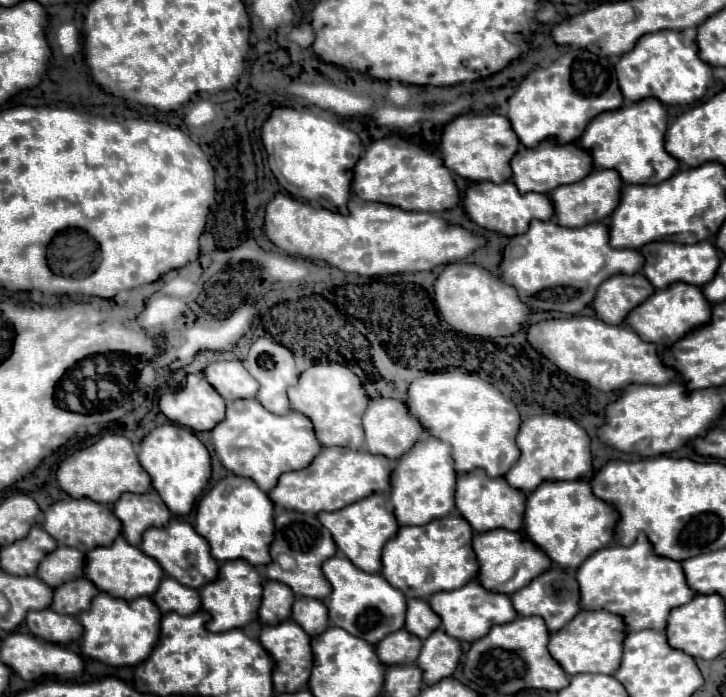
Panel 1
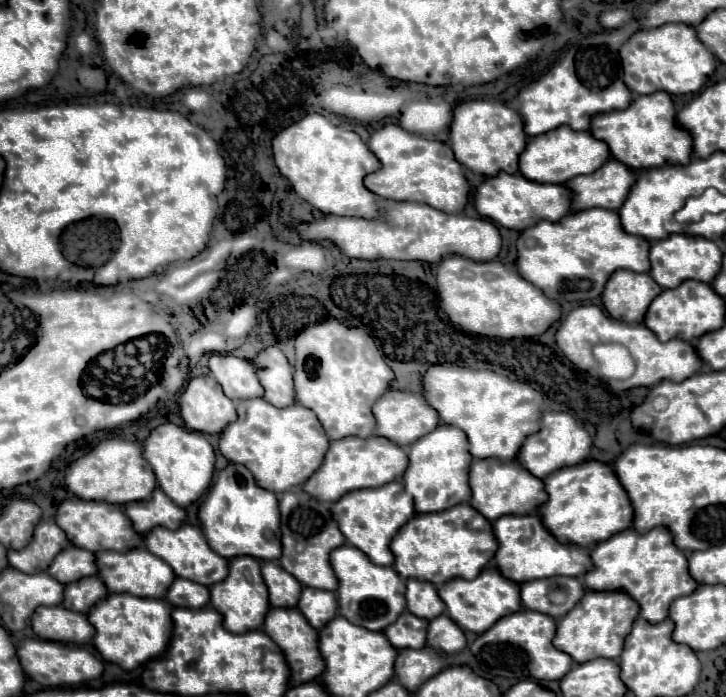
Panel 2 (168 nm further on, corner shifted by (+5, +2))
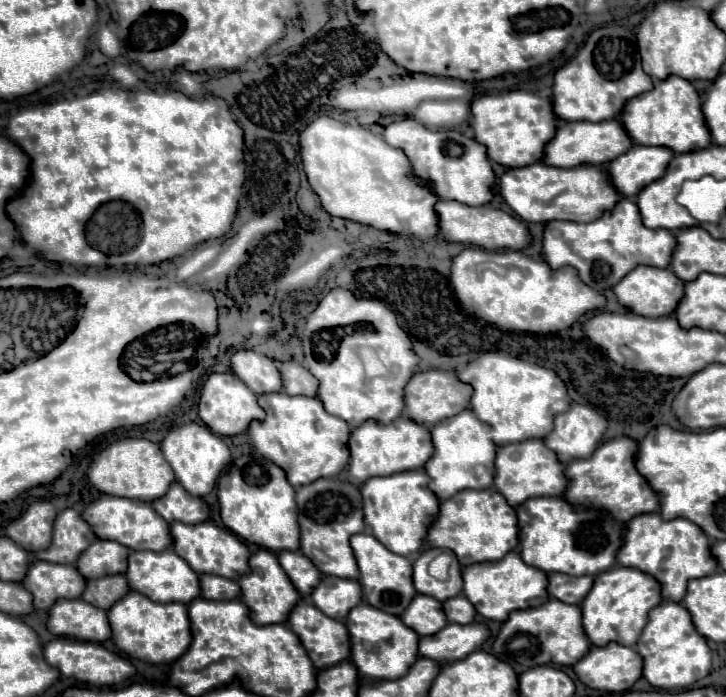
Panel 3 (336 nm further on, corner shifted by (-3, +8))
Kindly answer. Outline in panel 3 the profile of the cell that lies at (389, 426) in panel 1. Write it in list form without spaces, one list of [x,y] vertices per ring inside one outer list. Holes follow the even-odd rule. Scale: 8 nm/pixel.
[[[419,371],[405,385],[405,415],[423,425],[435,425],[447,417],[453,417],[469,407],[469,399],[473,395],[471,385],[465,385],[453,371]]]

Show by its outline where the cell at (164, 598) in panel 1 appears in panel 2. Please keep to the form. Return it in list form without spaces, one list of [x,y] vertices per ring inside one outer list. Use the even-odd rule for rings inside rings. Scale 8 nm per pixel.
[[[175,577],[175,581],[171,583],[171,587],[165,593],[165,601],[173,607],[201,609],[209,603],[209,589],[205,585]]]

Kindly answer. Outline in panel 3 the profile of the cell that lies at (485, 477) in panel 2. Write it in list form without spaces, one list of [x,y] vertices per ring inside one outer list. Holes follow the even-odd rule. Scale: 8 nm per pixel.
[[[525,439],[521,443],[499,447],[495,467],[495,485],[507,497],[509,505],[521,505],[529,497],[561,497],[569,485],[565,477],[565,465],[543,443],[543,439]]]

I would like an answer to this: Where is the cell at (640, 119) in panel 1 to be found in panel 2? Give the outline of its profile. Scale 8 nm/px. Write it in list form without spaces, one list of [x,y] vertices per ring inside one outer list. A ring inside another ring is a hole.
[[[657,91],[651,95],[639,95],[623,111],[609,111],[593,117],[589,133],[607,143],[611,157],[627,165],[631,171],[665,167],[669,163],[689,163],[691,161],[691,137],[685,129],[675,127],[675,109],[669,93]]]

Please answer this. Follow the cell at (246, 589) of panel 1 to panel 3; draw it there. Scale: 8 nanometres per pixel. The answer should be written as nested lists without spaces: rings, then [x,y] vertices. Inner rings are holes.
[[[259,549],[257,553],[251,555],[249,565],[251,565],[251,573],[243,575],[239,579],[239,585],[241,585],[241,591],[243,591],[241,599],[251,609],[253,621],[259,623],[259,625],[285,623],[289,619],[289,613],[293,611],[295,603],[301,599],[301,595],[295,589],[295,585],[291,583],[291,579],[287,577],[287,573],[283,571],[283,567],[279,565],[277,555],[271,553],[271,551],[267,551],[267,549]]]

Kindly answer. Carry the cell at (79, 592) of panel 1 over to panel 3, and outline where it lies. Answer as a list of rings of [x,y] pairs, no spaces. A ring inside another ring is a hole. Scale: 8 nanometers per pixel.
[[[123,575],[115,577],[101,577],[101,579],[89,579],[87,589],[83,593],[83,599],[95,607],[109,609],[109,605],[117,603],[125,593],[129,591],[129,583]],[[115,591],[115,599],[113,599]]]

